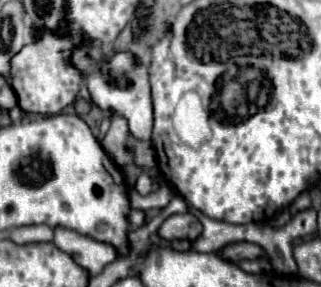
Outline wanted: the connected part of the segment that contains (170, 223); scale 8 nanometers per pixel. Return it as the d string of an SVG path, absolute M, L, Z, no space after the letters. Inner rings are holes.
M172 214L158 228L160 240L166 240L166 242L172 242L172 240L188 240L188 238L194 240L194 238L200 236L200 232L202 232L202 224L192 214ZM188 228L190 228L190 236L188 236Z

